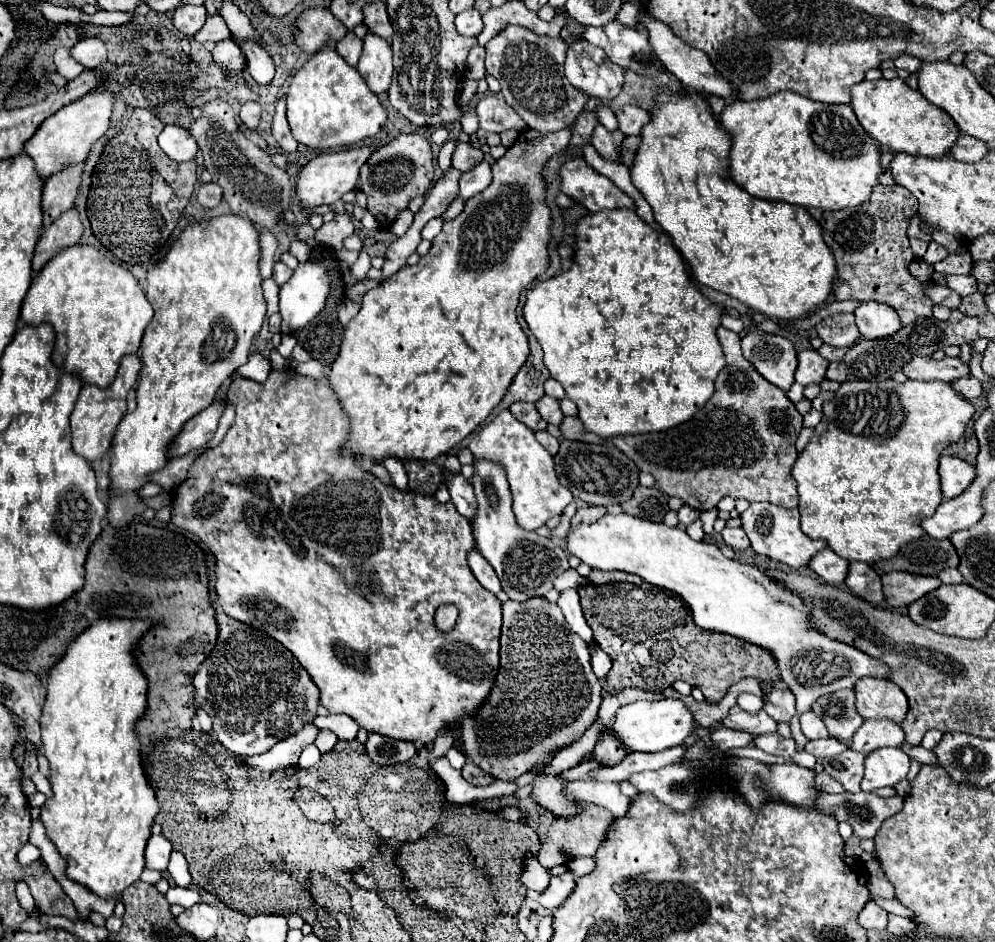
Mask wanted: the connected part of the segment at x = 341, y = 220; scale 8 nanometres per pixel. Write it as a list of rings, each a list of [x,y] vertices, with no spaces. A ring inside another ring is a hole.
[[[337,215],[331,223],[325,223],[321,229],[317,229],[315,237],[321,245],[331,247],[335,251],[343,249],[343,239],[353,233],[353,221],[349,215]]]

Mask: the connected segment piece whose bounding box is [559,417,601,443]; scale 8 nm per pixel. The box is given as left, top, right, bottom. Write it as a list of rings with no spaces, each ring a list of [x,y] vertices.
[[[563,417],[563,423],[559,425],[559,429],[565,439],[575,439],[575,441],[583,441],[583,443],[599,443],[601,441],[595,433],[589,433],[577,417]]]

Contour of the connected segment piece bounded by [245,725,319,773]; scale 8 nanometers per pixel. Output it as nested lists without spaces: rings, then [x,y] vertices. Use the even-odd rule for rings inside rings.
[[[307,725],[307,727],[303,727],[303,731],[299,731],[297,735],[291,735],[285,741],[273,745],[269,751],[265,751],[261,755],[245,757],[245,763],[249,767],[255,767],[255,769],[261,769],[267,773],[297,767],[297,759],[299,759],[301,751],[315,741],[317,733],[319,733],[319,729],[315,725]]]

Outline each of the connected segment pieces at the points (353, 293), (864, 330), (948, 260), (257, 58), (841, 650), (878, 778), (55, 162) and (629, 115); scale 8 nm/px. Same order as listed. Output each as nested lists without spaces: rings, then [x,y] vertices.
[[[363,279],[363,281],[357,281],[355,285],[349,285],[349,287],[347,287],[347,299],[355,301],[355,303],[361,303],[363,295],[365,295],[369,289],[377,287],[377,285],[379,285],[379,281],[371,281],[371,279]]]
[[[863,301],[855,309],[855,319],[859,333],[865,339],[879,339],[883,335],[893,335],[901,327],[897,311],[877,301]]]
[[[959,249],[957,253],[949,253],[943,261],[935,263],[935,271],[945,275],[957,275],[957,273],[969,273],[973,265],[973,259],[967,249]]]
[[[245,43],[241,47],[243,47],[243,51],[247,51],[247,69],[249,69],[251,77],[255,79],[255,83],[259,83],[259,85],[271,83],[273,75],[275,75],[275,65],[273,65],[273,59],[269,57],[269,53],[253,43]]]
[[[607,513],[599,521],[591,525],[581,523],[575,531],[571,531],[567,535],[565,549],[577,555],[583,563],[587,563],[593,569],[603,569],[603,571],[619,569],[619,571],[635,573],[651,585],[673,591],[691,607],[693,619],[701,629],[725,633],[737,639],[743,639],[747,643],[755,643],[757,647],[769,651],[769,655],[777,663],[781,681],[789,687],[789,691],[797,699],[797,715],[809,711],[811,705],[821,695],[829,695],[833,691],[853,687],[857,679],[861,677],[889,679],[891,675],[891,669],[883,665],[879,659],[843,641],[831,639],[821,629],[817,629],[805,601],[797,593],[787,589],[783,583],[779,583],[777,579],[771,579],[769,575],[765,575],[765,571],[761,571],[755,565],[739,563],[735,559],[723,557],[723,553],[719,551],[715,543],[693,541],[681,527],[667,527],[665,523],[651,523],[651,521],[645,521],[645,519],[627,515],[627,513]]]
[[[883,747],[875,749],[865,757],[865,777],[861,783],[863,791],[875,791],[879,787],[897,785],[909,773],[909,757],[901,749]]]
[[[89,93],[83,99],[77,99],[65,105],[63,109],[59,109],[55,115],[47,117],[43,125],[39,125],[35,135],[23,145],[23,151],[35,163],[35,171],[39,179],[47,179],[55,171],[65,169],[69,165],[83,163],[91,145],[109,129],[111,109],[113,109],[111,93]]]
[[[627,105],[617,111],[617,119],[619,119],[619,131],[623,131],[623,135],[641,135],[643,125],[651,121],[651,113],[641,107]]]

